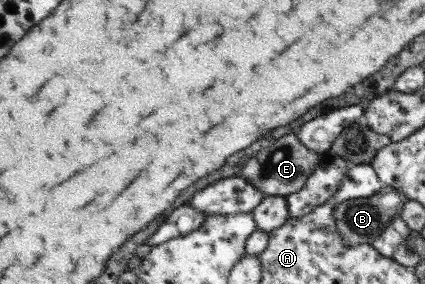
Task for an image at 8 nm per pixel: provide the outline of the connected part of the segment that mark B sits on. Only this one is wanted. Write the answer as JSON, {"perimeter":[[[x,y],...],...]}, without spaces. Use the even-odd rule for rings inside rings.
{"perimeter":[[[385,186],[372,197],[356,198],[343,201],[334,210],[337,218],[337,229],[341,239],[348,246],[357,246],[361,243],[373,244],[380,238],[385,228],[394,220],[394,216],[402,215],[404,205],[409,197],[406,192],[398,190],[394,186]]]}

